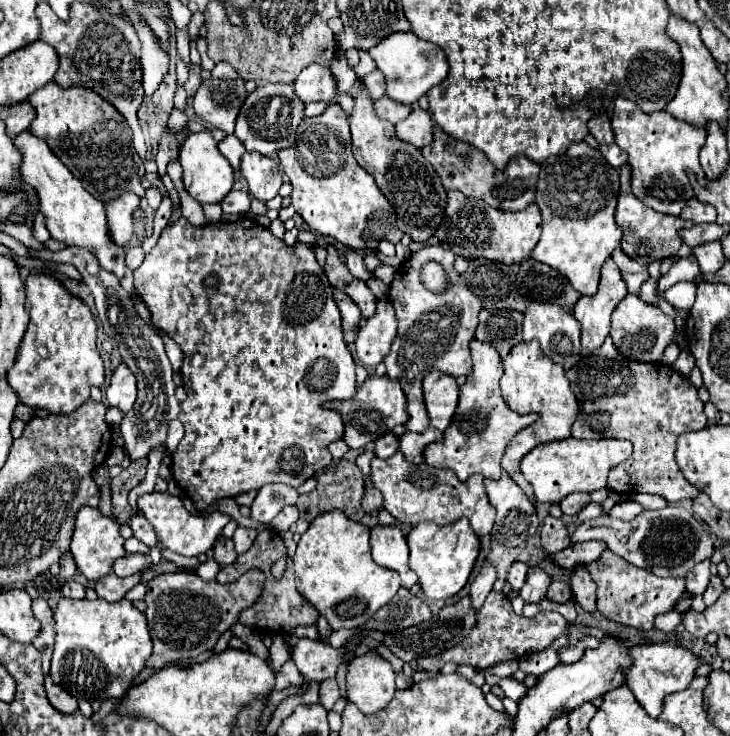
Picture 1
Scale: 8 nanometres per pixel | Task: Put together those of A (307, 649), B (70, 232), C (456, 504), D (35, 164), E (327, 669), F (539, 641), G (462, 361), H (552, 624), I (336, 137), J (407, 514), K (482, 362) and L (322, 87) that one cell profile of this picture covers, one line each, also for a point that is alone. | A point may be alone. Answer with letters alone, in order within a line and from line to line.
A E
B D
C J
F H
G
I
K
L

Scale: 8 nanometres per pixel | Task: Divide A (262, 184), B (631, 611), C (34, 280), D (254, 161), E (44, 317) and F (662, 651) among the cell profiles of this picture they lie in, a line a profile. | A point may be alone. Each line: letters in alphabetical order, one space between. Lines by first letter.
A D
B
C E
F

